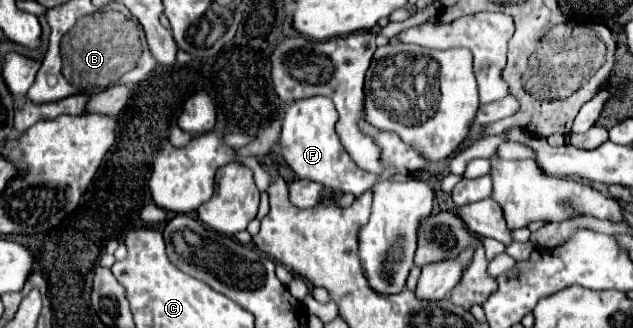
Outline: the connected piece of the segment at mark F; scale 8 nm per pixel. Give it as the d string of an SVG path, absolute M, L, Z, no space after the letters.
M309 97L303 101L293 101L285 107L285 117L281 123L281 137L277 141L277 149L283 161L287 163L287 167L291 167L291 171L299 179L319 181L331 187L333 191L353 193L355 197L361 197L375 183L375 177L357 169L349 161L347 153L343 153L339 137L333 131L335 121L337 121L337 111L331 105L331 99L327 97L315 97L315 99Z

